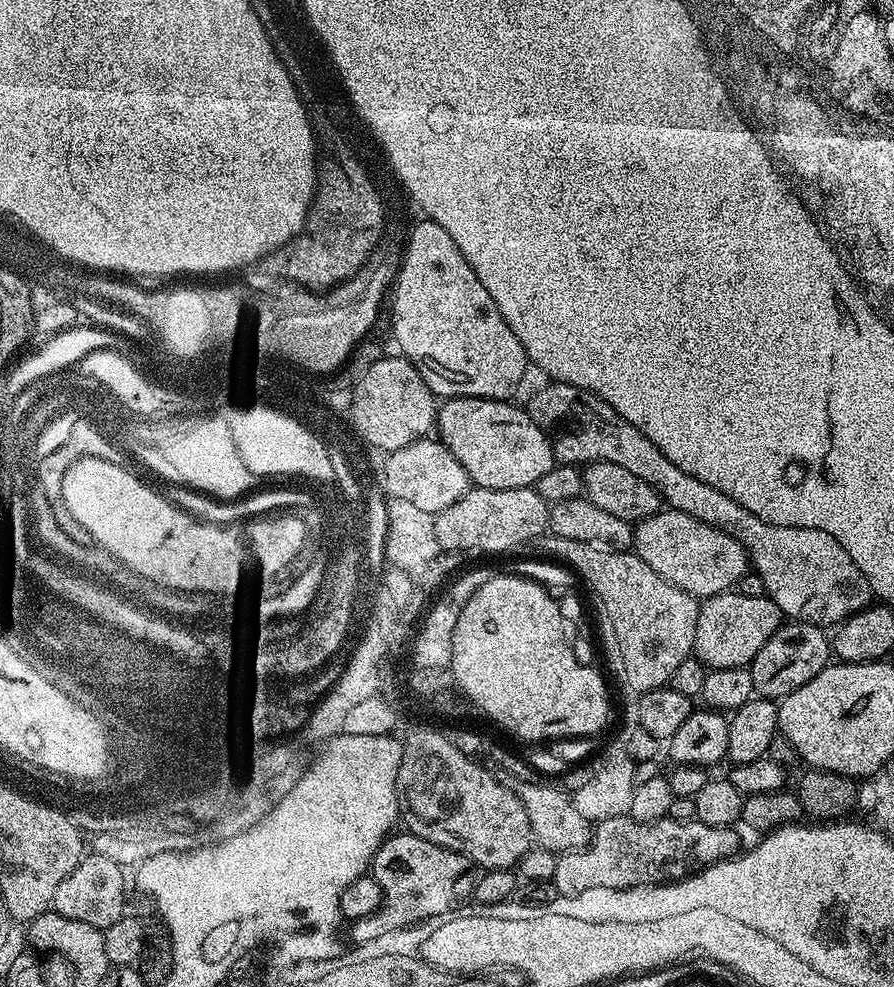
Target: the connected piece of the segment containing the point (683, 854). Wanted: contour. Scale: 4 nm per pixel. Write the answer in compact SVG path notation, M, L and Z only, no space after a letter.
M631 815L608 817L599 821L591 833L591 840L583 848L565 851L557 859L554 884L560 896L574 896L592 887L634 888L648 885L665 885L669 882L679 882L689 876L703 872L712 864L726 860L741 851L740 836L735 827L706 826L701 820L655 820L647 824L641 820L633 820Z

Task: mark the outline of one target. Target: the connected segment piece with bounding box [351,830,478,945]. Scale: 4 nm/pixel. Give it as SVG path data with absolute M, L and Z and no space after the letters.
M404 830L401 836L391 835L385 840L383 846L376 852L375 859L372 860L370 869L371 875L375 877L384 891L383 907L368 917L357 919L351 926L353 945L362 944L370 941L381 932L386 932L394 928L403 928L411 925L413 922L431 921L437 918L444 918L449 915L467 896L473 895L477 873L472 873L474 864L462 853L456 853L454 850L444 849L442 846L434 845L413 835L412 832Z

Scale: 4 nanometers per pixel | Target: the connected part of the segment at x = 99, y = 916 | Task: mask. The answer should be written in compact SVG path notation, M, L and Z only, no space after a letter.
M103 854L93 855L85 855L80 865L64 879L62 886L58 886L58 894L54 896L54 910L74 922L86 922L86 926L103 930L114 926L126 914L124 899L127 898L129 889L126 887L125 869L120 868L118 862Z

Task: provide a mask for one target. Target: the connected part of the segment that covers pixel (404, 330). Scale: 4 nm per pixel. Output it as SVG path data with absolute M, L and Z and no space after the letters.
M424 218L421 221L421 224L413 226L412 233L408 236L408 249L403 249L403 264L400 265L400 271L395 277L395 282L400 288L396 296L396 304L392 307L391 335L394 337L395 343L400 343L399 351L415 364L436 397L473 396L483 400L508 400L515 394L516 387L523 382L524 375L527 374L528 368L530 369L528 351L522 346L522 342L518 342L518 338L514 334L514 330L510 330L506 318L502 318L502 310L498 310L494 298L490 298L490 290L486 290L486 286L482 286L478 274L474 274L470 262L462 254L462 250L458 250L454 238L450 238L450 234L446 230L442 230L442 226L438 226L433 220Z

